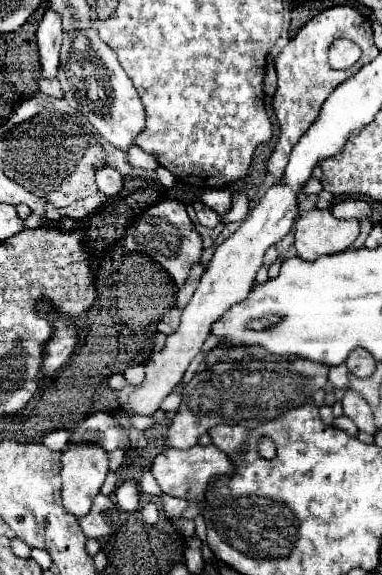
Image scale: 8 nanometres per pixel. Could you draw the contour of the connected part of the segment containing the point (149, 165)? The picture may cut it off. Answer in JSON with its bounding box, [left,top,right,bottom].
[126,144,158,170]

